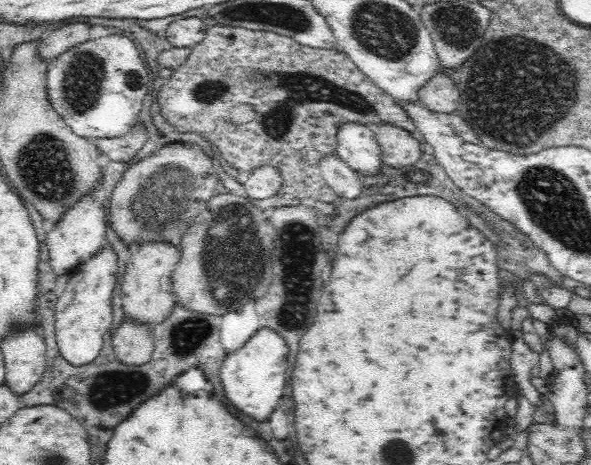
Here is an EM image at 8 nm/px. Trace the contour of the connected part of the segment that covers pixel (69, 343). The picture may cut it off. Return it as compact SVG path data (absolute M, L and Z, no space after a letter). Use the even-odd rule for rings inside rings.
M106 245L98 254L83 261L71 271L66 287L54 301L54 341L58 355L80 367L90 363L102 350L106 333L110 332L113 321L111 308L112 290L115 289L118 255Z

